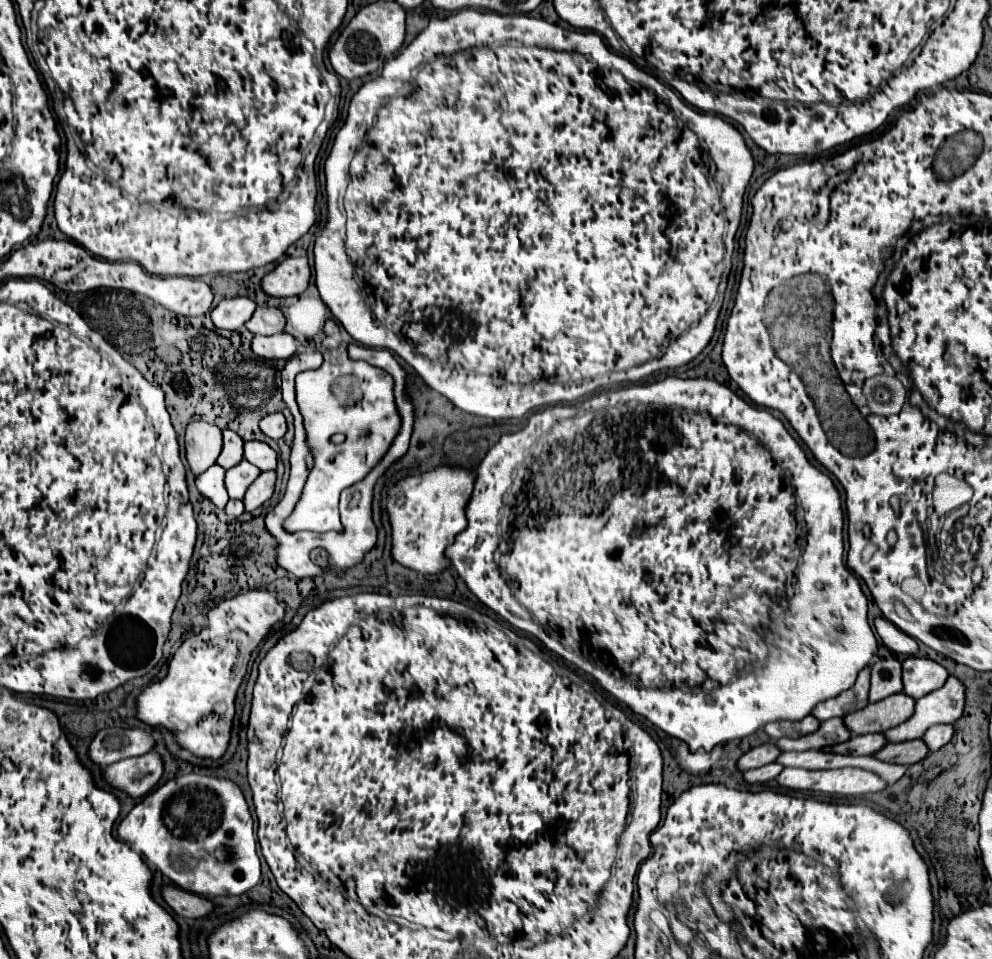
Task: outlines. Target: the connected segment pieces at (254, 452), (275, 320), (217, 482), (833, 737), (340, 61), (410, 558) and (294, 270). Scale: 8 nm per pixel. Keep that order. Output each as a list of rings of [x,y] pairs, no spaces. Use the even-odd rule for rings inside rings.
[[[246,441],[244,457],[262,471],[276,469],[276,465],[278,465],[278,453],[264,441]]]
[[[258,307],[246,327],[254,335],[276,335],[276,333],[284,331],[286,317],[284,317],[284,313],[280,309]]]
[[[212,465],[208,471],[196,477],[196,487],[198,491],[208,497],[216,507],[224,509],[228,503],[228,491],[224,489],[224,473],[226,469],[220,465]]]
[[[828,719],[822,721],[820,729],[810,735],[802,735],[796,739],[778,739],[776,745],[784,751],[808,751],[808,749],[824,749],[838,743],[844,743],[852,737],[852,731],[844,725],[844,719]]]
[[[376,1],[362,7],[350,25],[340,33],[338,41],[330,49],[330,61],[336,75],[346,79],[368,77],[384,67],[388,59],[398,53],[406,35],[406,13],[396,1]]]
[[[438,467],[438,469],[418,475],[418,477],[406,477],[396,487],[390,489],[386,511],[388,511],[390,523],[392,523],[392,555],[398,563],[402,563],[404,567],[410,567],[422,575],[440,573],[442,569],[446,569],[450,565],[448,559],[444,557],[444,549],[454,543],[454,537],[460,531],[466,529],[464,507],[472,493],[472,481],[474,481],[474,475],[468,473],[466,469]]]
[[[306,257],[284,259],[262,279],[262,289],[272,297],[294,297],[308,289],[312,271]]]

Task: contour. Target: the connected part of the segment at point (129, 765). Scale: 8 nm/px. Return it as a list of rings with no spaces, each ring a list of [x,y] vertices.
[[[156,751],[132,759],[122,759],[120,763],[108,765],[104,769],[106,781],[112,787],[130,793],[132,797],[142,797],[150,793],[160,781],[162,773],[164,773],[164,761]]]

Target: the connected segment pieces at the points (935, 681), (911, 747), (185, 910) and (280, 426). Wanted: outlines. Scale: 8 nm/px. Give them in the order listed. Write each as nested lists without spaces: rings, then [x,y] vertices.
[[[908,657],[902,663],[904,693],[914,699],[920,699],[920,697],[940,689],[940,685],[944,685],[946,679],[948,679],[948,671],[932,659]]]
[[[916,739],[916,741],[902,741],[902,743],[888,743],[884,749],[880,749],[876,753],[878,759],[882,761],[892,761],[892,763],[900,763],[900,765],[912,765],[922,761],[928,755],[928,745],[924,745],[924,739]]]
[[[164,887],[162,895],[166,903],[184,919],[200,919],[216,909],[216,905],[210,899],[184,891],[180,887]]]
[[[272,413],[272,415],[266,415],[262,421],[260,421],[260,429],[274,441],[278,441],[280,437],[284,437],[286,433],[286,417],[282,413]]]

